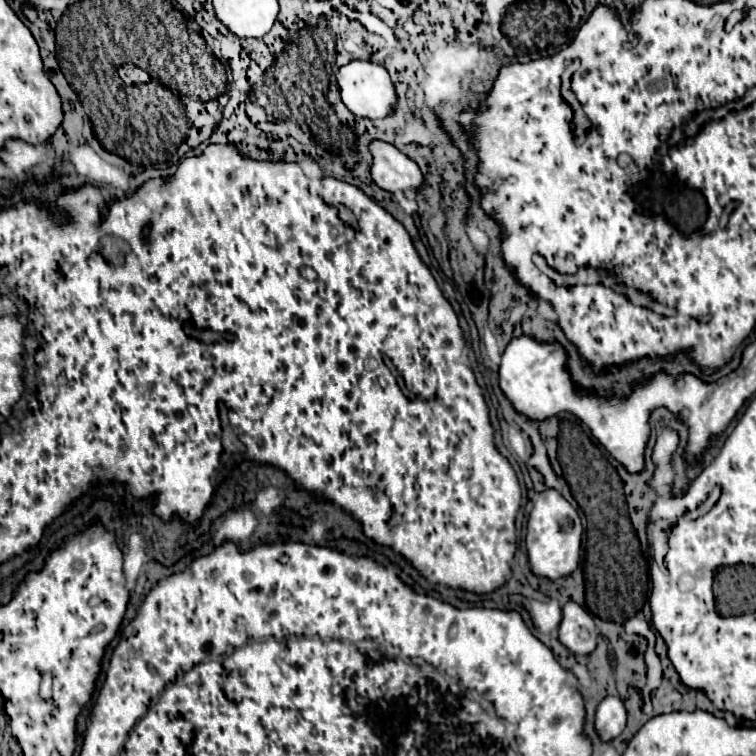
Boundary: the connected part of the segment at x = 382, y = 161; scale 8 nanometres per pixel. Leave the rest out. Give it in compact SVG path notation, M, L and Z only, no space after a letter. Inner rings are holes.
M371 140L369 144L373 164L371 178L375 184L387 192L397 190L417 190L423 184L423 174L419 166L401 154L393 144L383 140Z

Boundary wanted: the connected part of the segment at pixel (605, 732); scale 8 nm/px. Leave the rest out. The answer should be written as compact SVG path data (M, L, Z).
M607 696L603 698L595 712L595 730L603 742L617 738L625 728L625 706L619 698Z

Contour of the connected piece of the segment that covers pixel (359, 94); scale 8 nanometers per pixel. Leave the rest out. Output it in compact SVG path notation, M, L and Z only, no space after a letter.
M351 60L349 64L337 68L335 72L337 86L341 92L341 100L347 106L349 112L353 112L359 118L383 118L391 114L391 108L397 100L393 82L387 74L387 70L371 60Z

